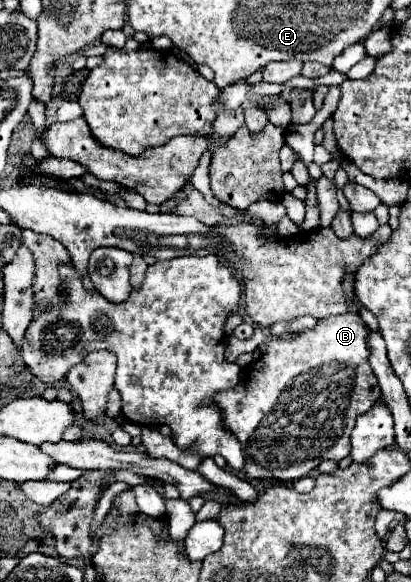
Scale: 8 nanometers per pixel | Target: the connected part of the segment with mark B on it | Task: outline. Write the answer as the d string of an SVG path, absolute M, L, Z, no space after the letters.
M358 313L330 315L318 319L316 327L296 335L270 339L264 353L246 365L240 373L240 383L228 391L220 391L212 397L212 403L222 409L224 427L236 435L242 445L246 463L244 473L250 479L276 479L294 483L310 475L324 461L342 461L350 455L350 433L358 415L366 413L378 399L380 389L370 369L368 357L368 329Z

